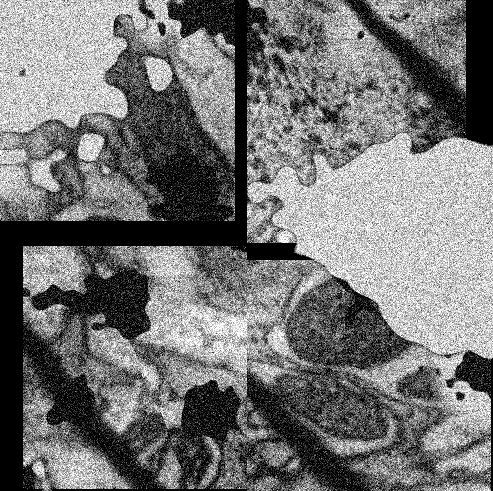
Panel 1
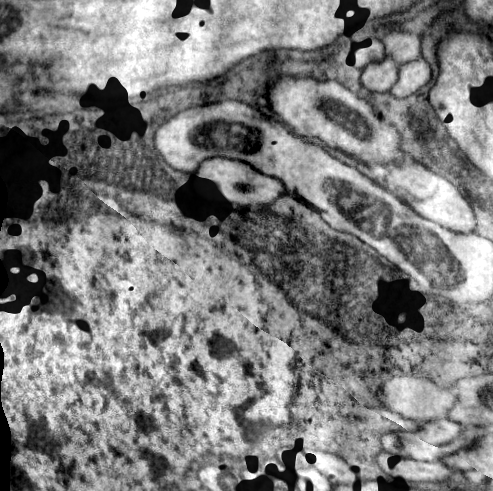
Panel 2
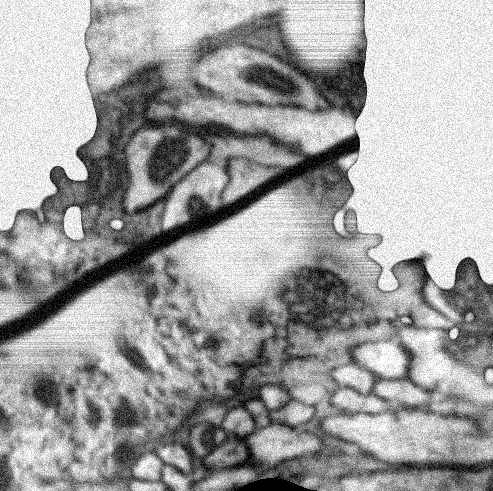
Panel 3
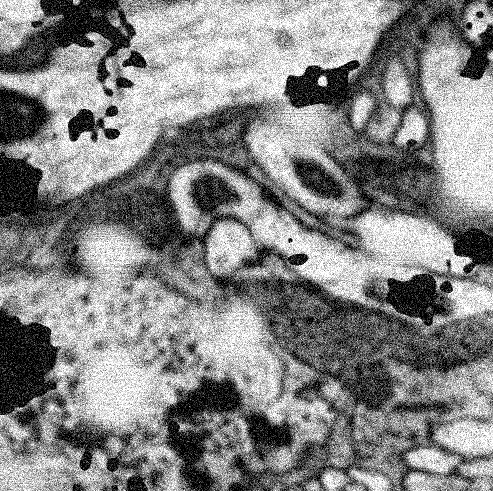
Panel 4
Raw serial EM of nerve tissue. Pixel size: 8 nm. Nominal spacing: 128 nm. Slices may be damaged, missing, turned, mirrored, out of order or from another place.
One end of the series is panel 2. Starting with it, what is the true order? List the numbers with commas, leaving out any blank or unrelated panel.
2, 4, 3, 1

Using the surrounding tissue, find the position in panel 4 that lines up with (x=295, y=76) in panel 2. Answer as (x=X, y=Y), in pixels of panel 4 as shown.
(x=297, y=150)

